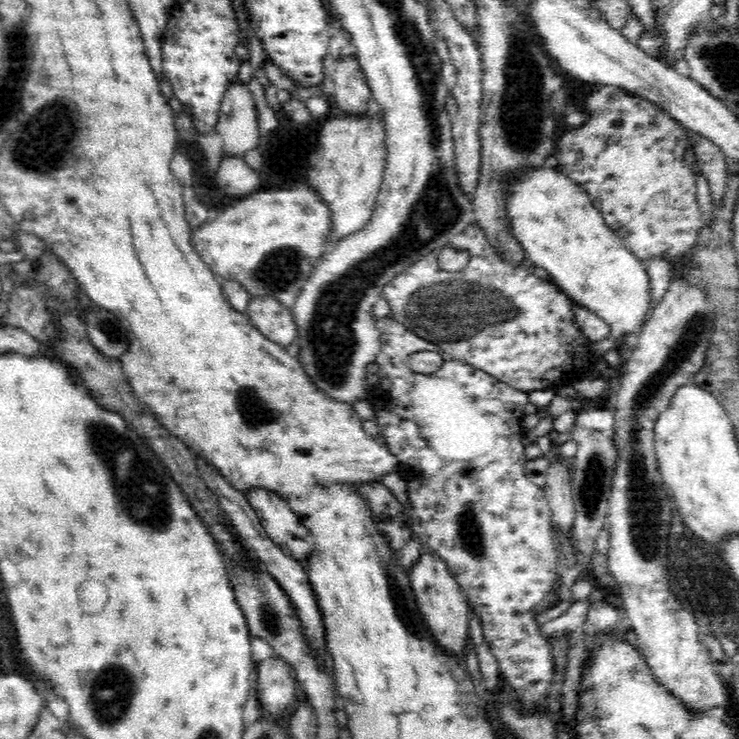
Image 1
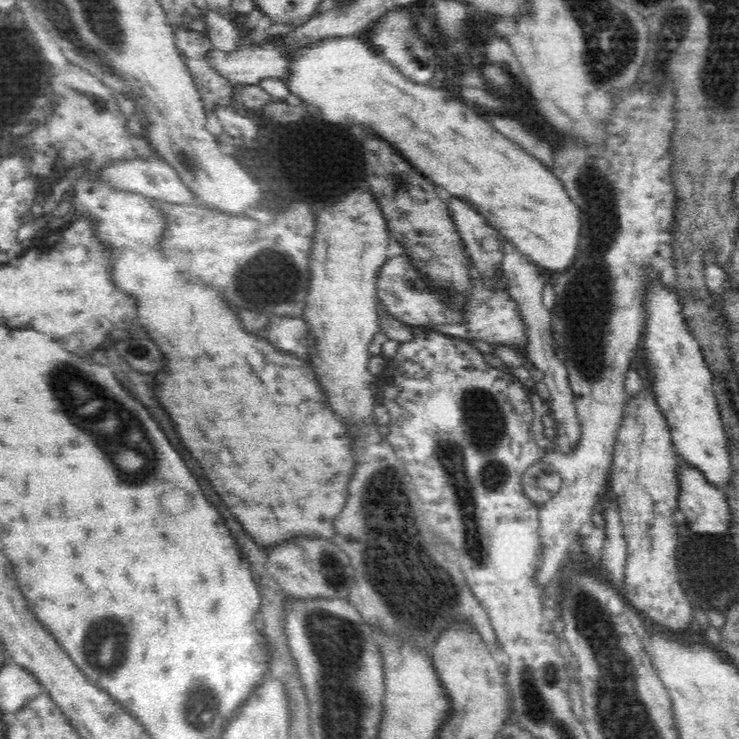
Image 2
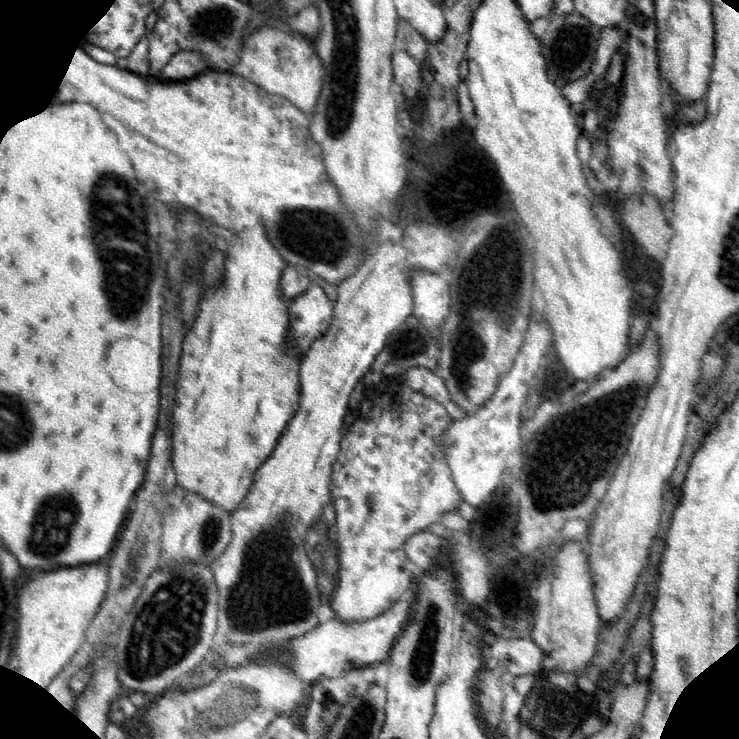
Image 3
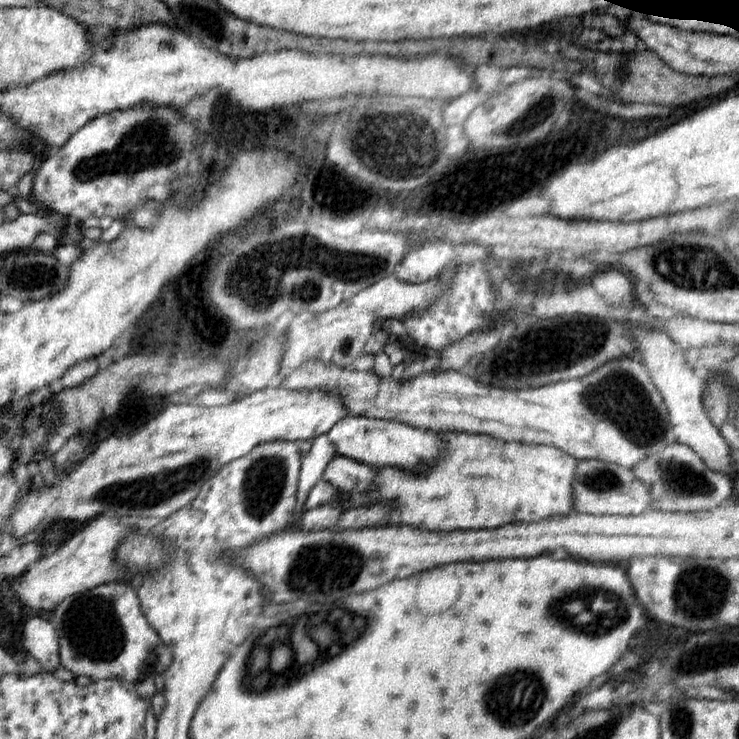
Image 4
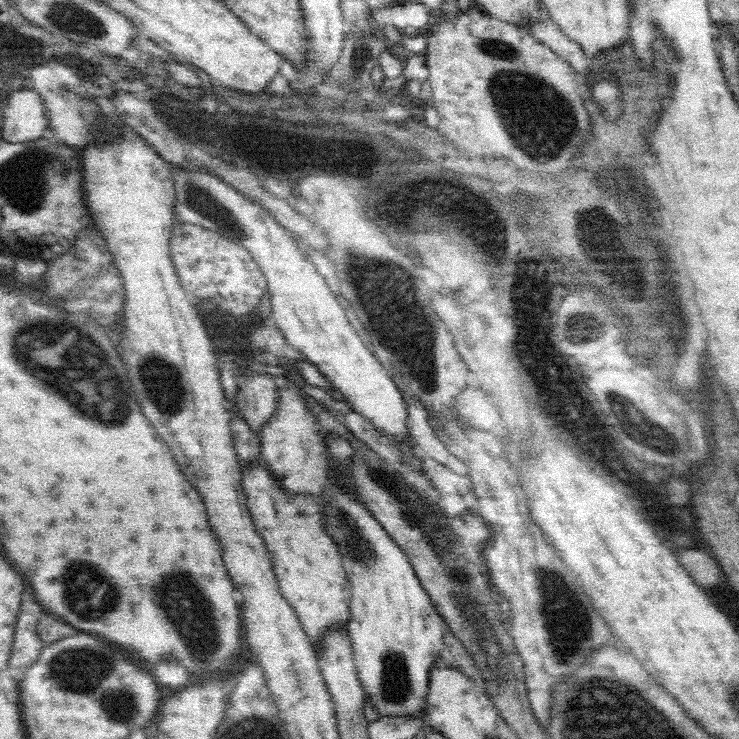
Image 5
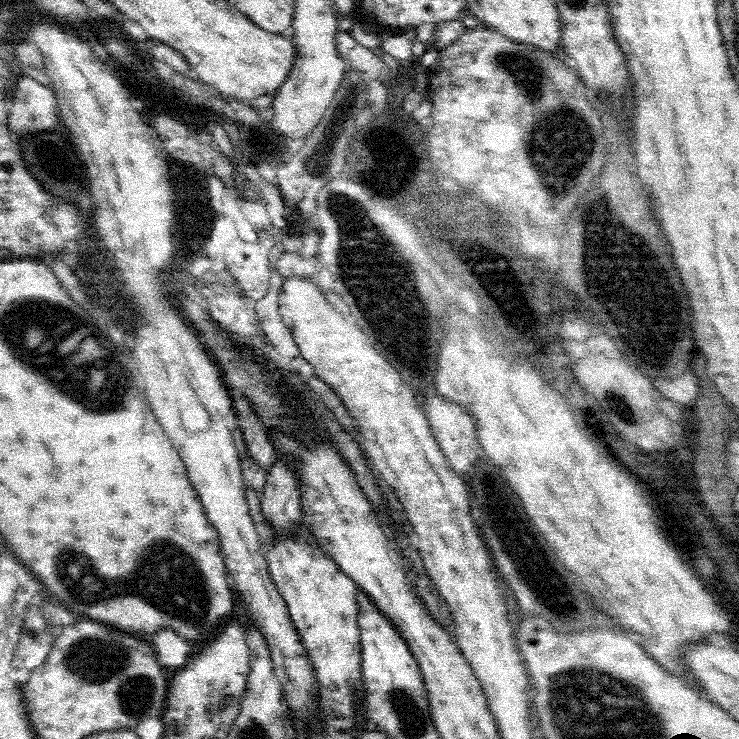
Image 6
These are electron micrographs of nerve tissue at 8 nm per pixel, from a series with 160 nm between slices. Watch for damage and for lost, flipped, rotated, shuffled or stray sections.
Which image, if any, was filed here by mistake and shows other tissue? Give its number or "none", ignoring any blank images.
none

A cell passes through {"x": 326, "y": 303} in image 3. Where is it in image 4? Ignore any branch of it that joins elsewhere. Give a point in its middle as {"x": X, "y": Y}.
{"x": 373, "y": 442}

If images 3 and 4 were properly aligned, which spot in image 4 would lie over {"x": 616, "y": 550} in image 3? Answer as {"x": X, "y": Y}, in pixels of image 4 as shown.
{"x": 478, "y": 77}

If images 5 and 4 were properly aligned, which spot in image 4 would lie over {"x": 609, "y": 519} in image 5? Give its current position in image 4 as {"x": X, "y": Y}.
{"x": 580, "y": 180}

